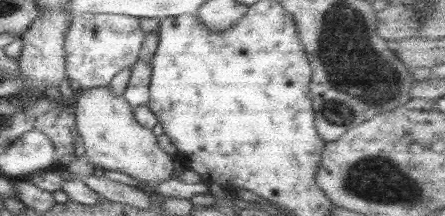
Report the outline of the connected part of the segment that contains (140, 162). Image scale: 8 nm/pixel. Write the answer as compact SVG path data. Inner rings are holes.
M104 88L79 91L71 101L74 109L74 126L80 136L84 153L82 157L92 167L103 171L120 171L136 181L158 185L172 177L174 156L158 148L156 136L151 129L142 127L134 120L134 111L122 96L114 96Z

